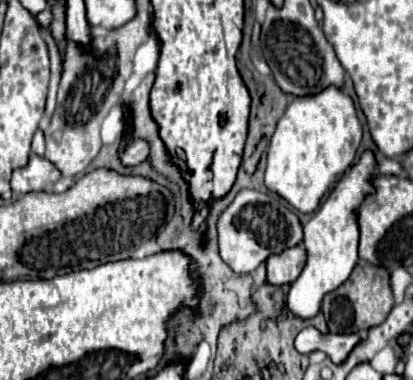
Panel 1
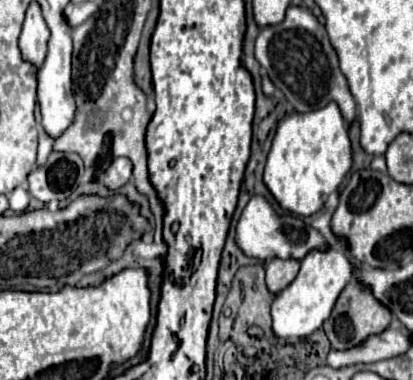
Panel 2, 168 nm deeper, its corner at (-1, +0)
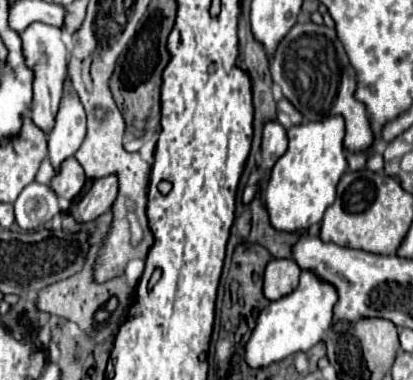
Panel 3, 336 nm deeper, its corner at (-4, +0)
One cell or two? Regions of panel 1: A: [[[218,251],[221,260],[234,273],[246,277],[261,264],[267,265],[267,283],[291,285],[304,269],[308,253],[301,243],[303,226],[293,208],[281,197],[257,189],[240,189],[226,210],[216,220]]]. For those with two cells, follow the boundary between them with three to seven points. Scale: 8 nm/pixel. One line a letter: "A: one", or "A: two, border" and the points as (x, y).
A: two, border (300, 244), (288, 247), (278, 253), (272, 253), (265, 262)

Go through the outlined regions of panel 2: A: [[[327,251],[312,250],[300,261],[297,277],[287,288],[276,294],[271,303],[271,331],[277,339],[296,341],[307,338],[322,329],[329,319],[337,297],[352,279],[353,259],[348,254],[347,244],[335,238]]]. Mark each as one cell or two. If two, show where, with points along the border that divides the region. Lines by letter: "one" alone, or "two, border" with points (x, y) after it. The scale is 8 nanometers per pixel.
A: one

